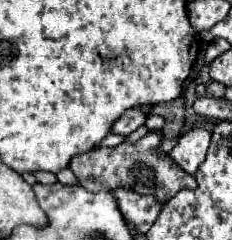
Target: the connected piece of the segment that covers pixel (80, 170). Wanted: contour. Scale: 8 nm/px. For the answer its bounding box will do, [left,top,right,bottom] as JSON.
[70,132,196,204]

